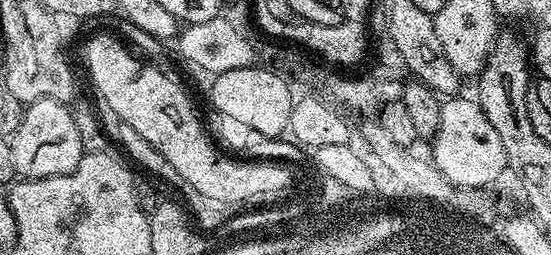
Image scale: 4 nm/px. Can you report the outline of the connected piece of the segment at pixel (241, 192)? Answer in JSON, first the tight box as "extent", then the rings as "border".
{"extent":[84,36,292,206],"border":[[[96,36],[84,48],[88,72],[96,87],[95,95],[110,102],[110,110],[118,114],[122,122],[134,126],[134,130],[138,130],[138,134],[142,134],[142,138],[146,138],[146,142],[150,142],[150,146],[154,146],[154,150],[158,150],[158,154],[162,154],[162,158],[166,158],[166,162],[170,162],[170,166],[174,166],[174,170],[178,170],[179,176],[186,178],[194,190],[237,206],[244,202],[252,202],[255,206],[275,206],[288,196],[286,194],[292,188],[290,169],[271,164],[268,158],[237,158],[221,150],[217,141],[208,137],[191,98],[166,73],[159,72],[152,62],[145,62],[133,54],[113,36]]]}

